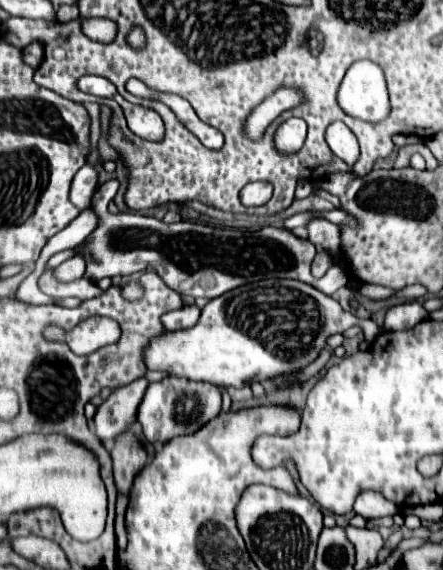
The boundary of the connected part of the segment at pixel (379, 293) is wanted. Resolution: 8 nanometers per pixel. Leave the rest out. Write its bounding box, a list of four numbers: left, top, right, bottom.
[358,284,395,299]

